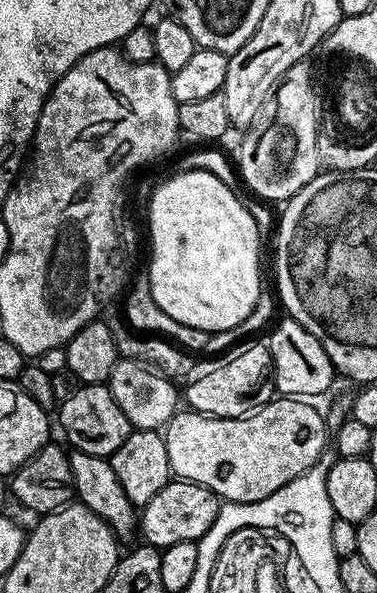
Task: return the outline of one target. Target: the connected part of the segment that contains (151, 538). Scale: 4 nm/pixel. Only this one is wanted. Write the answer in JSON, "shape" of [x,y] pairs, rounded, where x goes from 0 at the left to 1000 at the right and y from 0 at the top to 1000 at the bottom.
{"shape":[[[456,809],[374,857],[377,912],[393,921],[430,924],[483,914],[528,914],[552,906],[565,877],[586,868],[586,841],[554,823],[520,813]]]}

